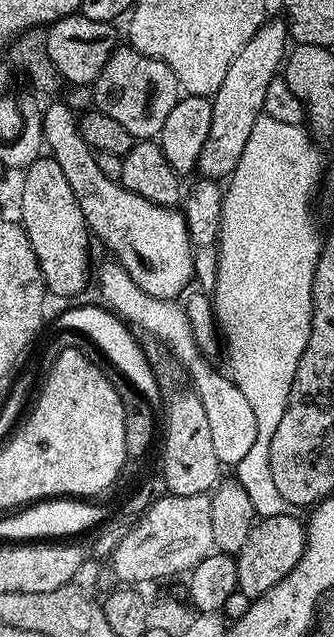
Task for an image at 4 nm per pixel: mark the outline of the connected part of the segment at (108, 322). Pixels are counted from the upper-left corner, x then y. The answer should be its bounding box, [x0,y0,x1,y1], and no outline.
[57,305,164,407]

